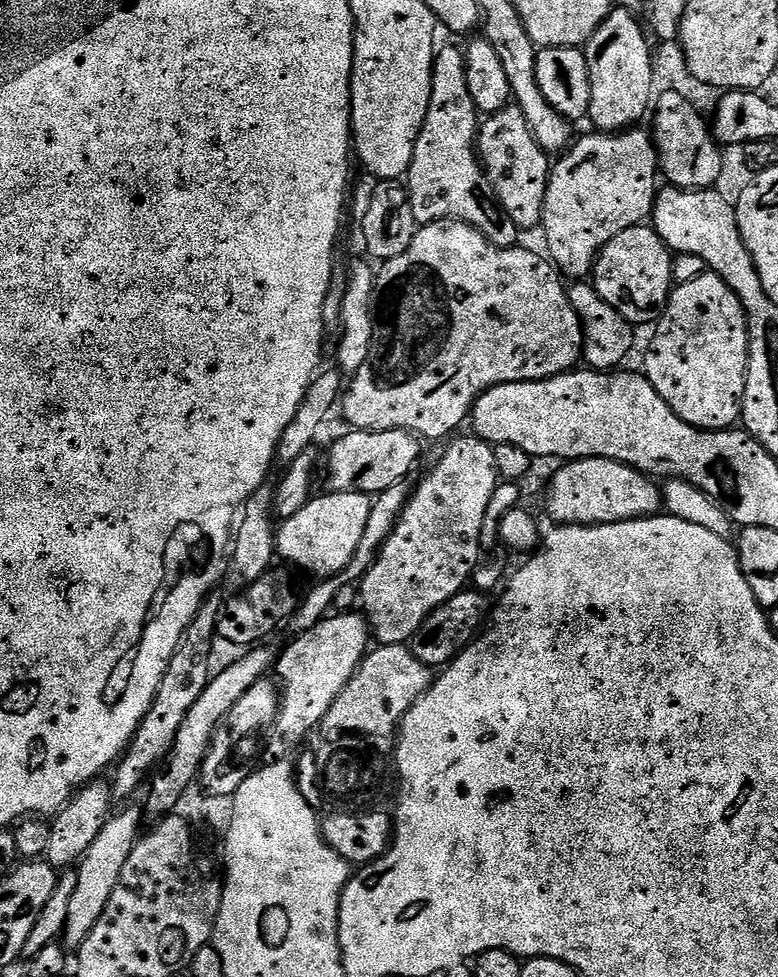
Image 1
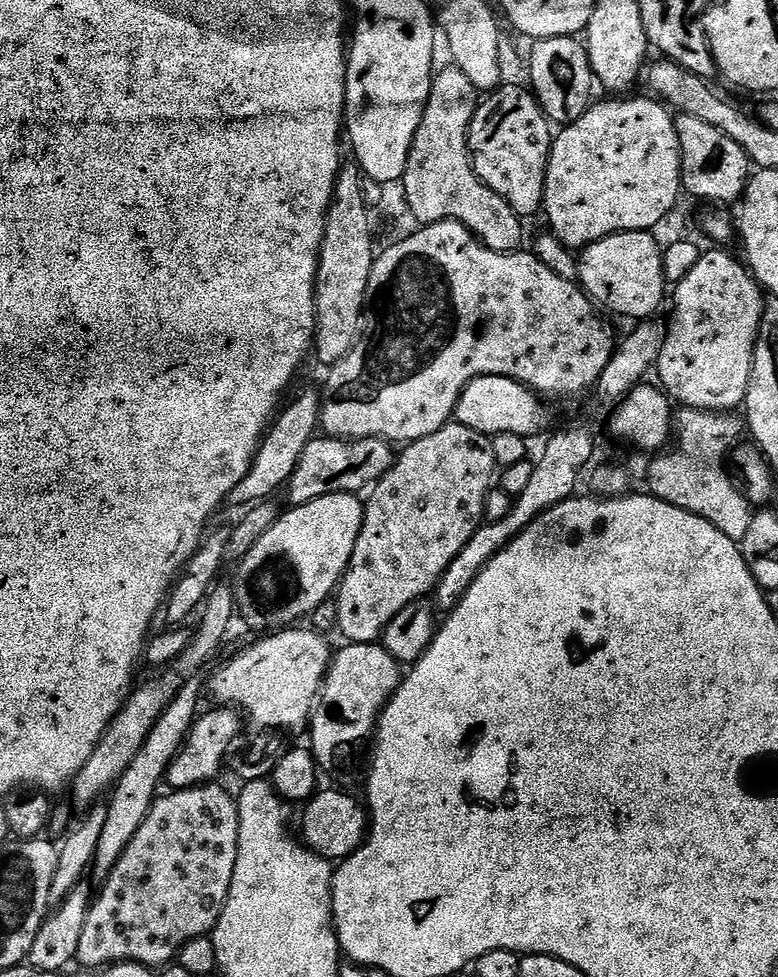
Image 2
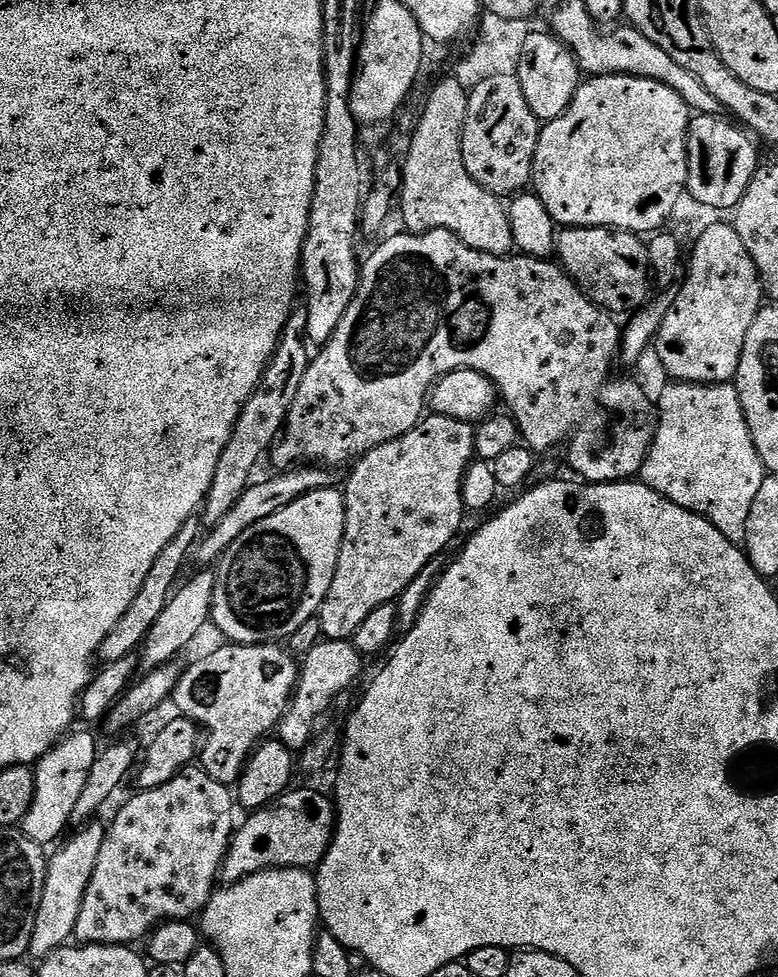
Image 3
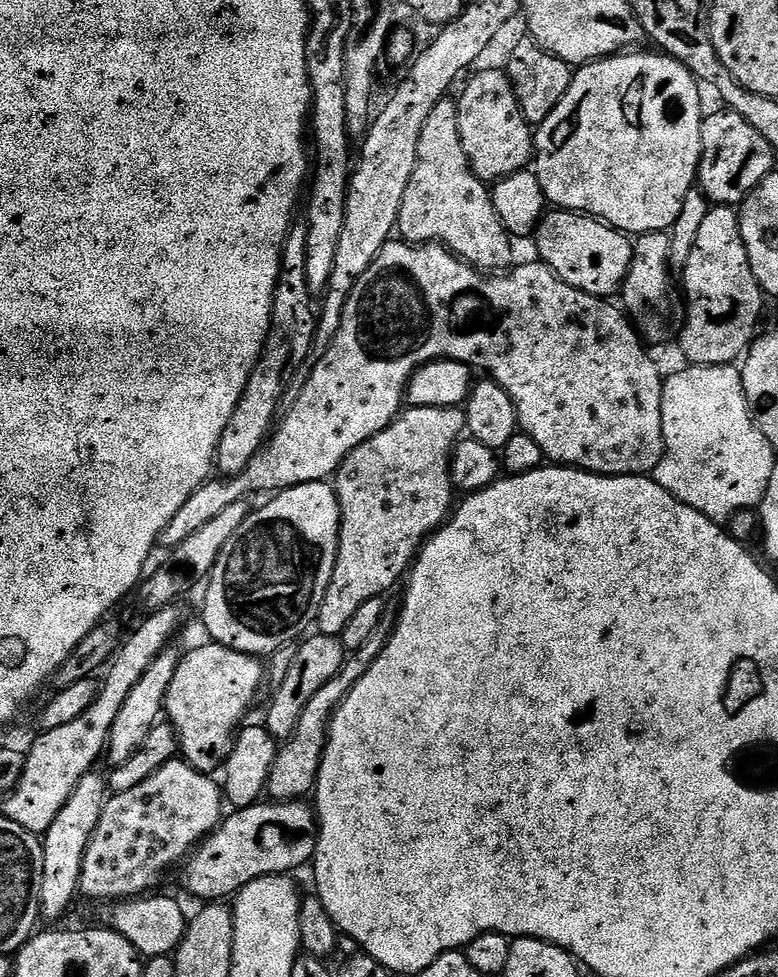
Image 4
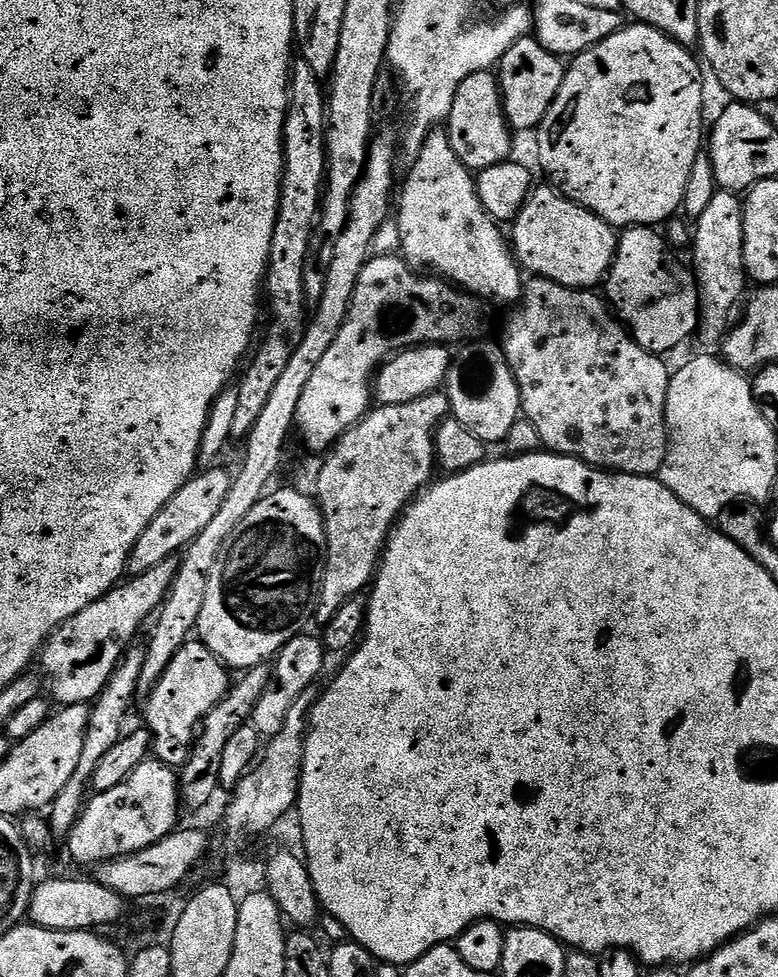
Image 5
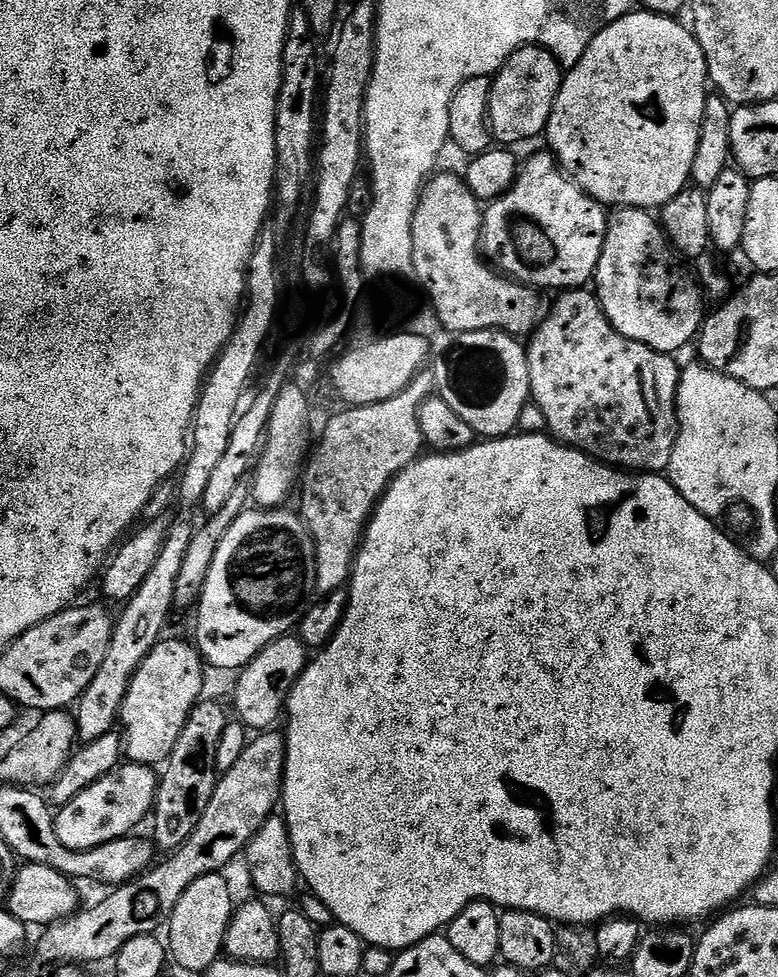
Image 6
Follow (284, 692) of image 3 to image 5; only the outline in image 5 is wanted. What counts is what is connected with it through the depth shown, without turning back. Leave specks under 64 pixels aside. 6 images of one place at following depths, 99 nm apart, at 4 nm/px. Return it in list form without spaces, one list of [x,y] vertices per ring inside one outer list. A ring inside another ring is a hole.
[[[189,642],[178,650],[174,662],[158,682],[152,695],[147,697],[144,708],[146,727],[152,733],[152,752],[173,770],[180,770],[189,759],[197,740],[198,729],[212,710],[229,693],[229,669],[206,645]]]

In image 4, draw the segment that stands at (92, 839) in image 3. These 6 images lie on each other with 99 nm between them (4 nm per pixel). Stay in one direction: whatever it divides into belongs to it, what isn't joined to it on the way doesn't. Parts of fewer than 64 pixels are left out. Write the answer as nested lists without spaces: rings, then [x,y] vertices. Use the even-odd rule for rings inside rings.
[[[100,770],[87,772],[78,782],[78,786],[74,786],[74,794],[70,794],[66,806],[58,810],[58,818],[50,822],[50,830],[43,833],[40,914],[45,921],[62,919],[67,914],[68,907],[75,902],[76,896],[78,897],[86,846],[98,826],[98,818],[102,818],[104,801],[108,795],[105,773],[100,773]]]

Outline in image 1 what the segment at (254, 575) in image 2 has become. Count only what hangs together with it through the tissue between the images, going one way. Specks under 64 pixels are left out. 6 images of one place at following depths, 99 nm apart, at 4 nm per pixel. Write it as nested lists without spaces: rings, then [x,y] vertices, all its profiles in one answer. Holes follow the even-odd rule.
[[[328,492],[323,495],[313,495],[297,513],[285,519],[275,533],[279,559],[313,572],[316,578],[341,572],[355,558],[373,503],[373,497],[367,492]]]

